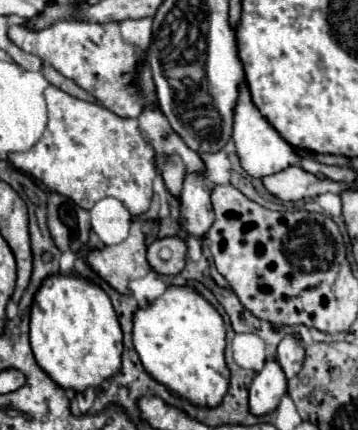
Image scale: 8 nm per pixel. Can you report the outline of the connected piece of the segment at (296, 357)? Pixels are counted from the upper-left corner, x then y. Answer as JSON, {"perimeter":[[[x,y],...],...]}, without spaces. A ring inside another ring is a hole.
{"perimeter":[[[286,335],[276,351],[276,361],[282,365],[288,379],[296,377],[304,363],[304,347],[296,335]]]}

